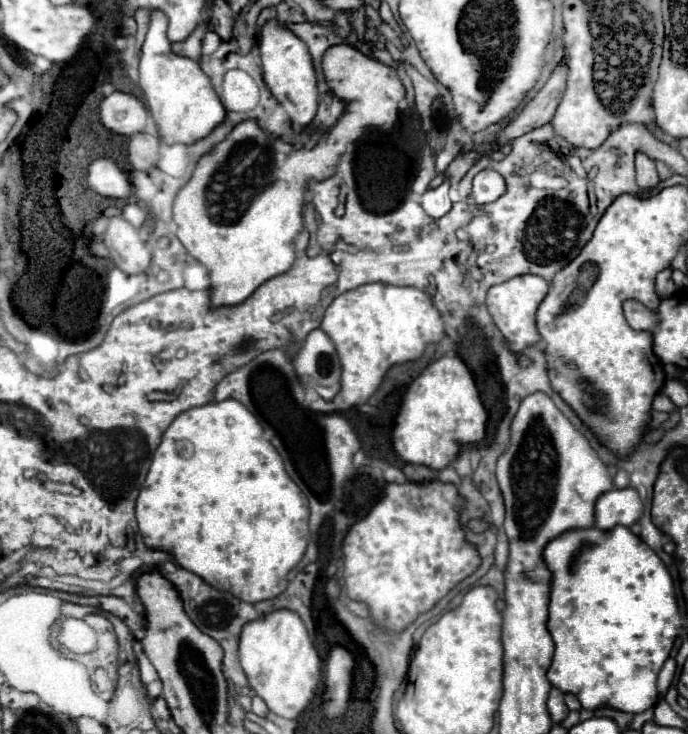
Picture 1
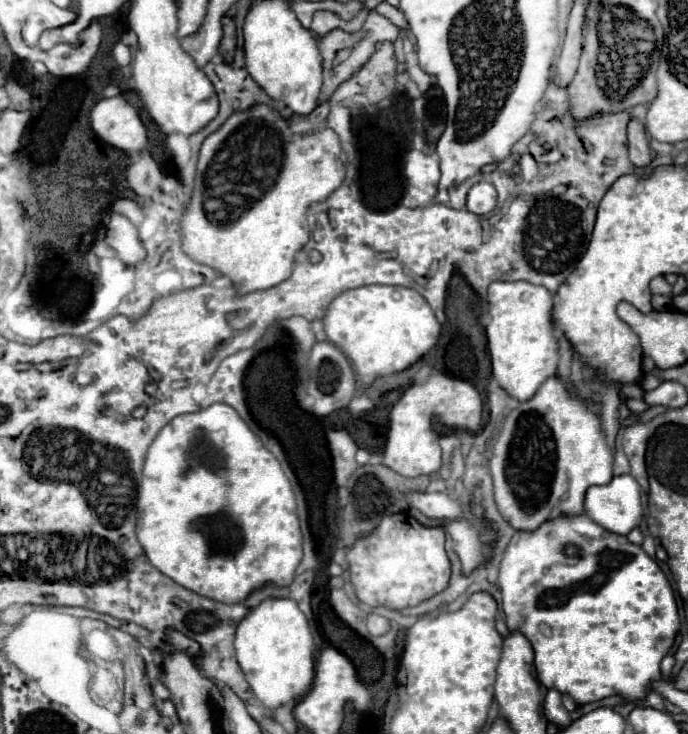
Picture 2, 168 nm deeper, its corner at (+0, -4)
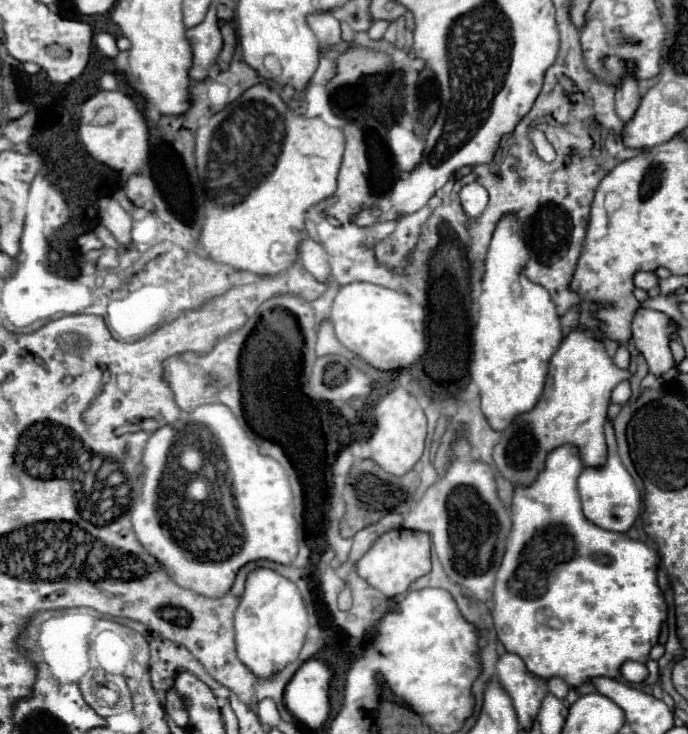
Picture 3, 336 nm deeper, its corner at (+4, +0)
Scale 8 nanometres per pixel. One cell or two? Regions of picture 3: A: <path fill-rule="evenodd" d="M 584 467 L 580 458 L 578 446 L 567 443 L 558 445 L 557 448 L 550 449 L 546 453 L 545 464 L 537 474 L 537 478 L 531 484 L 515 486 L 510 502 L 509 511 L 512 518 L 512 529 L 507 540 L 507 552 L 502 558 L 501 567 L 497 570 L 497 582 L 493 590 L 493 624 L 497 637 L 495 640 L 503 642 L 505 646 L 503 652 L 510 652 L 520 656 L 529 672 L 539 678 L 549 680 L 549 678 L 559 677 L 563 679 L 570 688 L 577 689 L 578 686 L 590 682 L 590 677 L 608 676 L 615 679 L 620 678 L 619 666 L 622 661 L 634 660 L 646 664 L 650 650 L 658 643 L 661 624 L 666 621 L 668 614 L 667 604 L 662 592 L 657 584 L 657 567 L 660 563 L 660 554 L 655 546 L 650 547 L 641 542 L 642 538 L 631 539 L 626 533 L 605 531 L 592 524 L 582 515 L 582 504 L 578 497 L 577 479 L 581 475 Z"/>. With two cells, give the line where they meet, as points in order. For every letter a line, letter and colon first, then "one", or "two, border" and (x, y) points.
A: one

